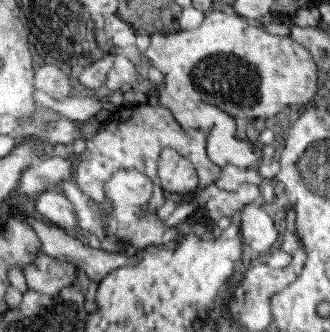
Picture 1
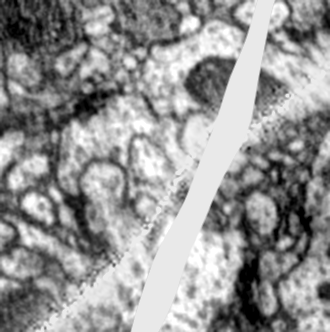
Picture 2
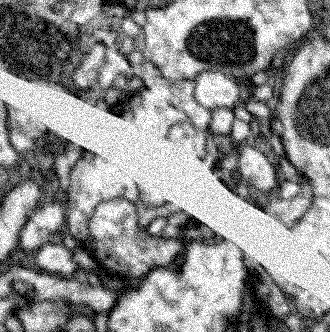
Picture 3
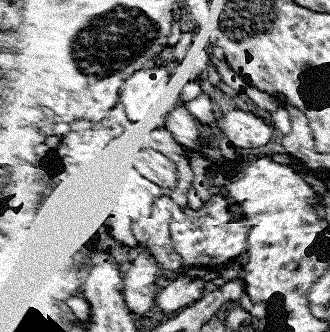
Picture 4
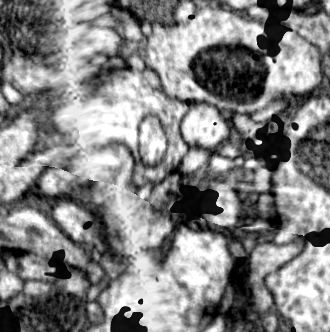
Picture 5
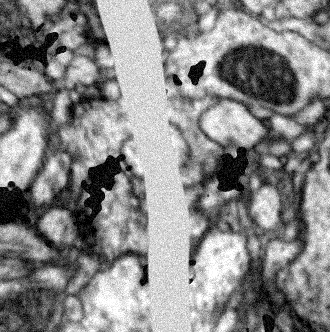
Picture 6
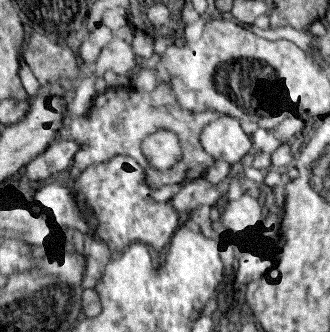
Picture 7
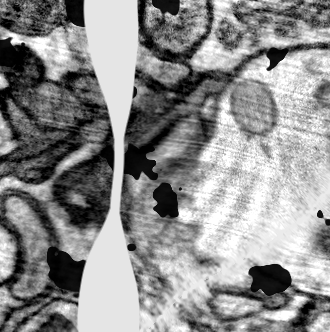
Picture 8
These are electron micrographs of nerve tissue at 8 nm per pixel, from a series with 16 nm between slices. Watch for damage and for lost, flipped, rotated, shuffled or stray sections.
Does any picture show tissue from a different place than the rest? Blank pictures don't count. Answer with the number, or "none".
8

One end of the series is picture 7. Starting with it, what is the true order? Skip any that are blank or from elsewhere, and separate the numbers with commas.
7, 6, 5, 4, 3, 2, 1

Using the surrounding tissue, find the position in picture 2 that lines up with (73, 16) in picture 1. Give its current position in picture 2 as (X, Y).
(40, 3)

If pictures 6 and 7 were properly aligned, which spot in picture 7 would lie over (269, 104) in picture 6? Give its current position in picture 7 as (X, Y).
(255, 118)

